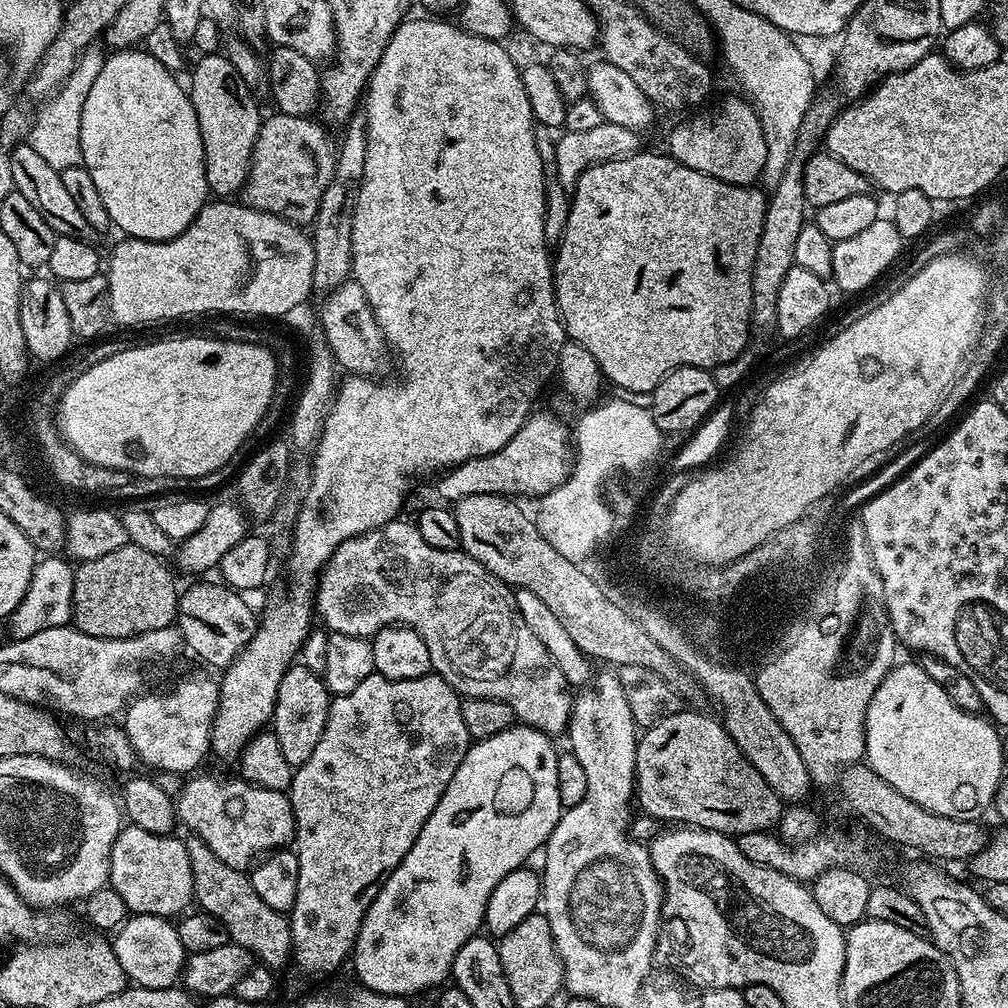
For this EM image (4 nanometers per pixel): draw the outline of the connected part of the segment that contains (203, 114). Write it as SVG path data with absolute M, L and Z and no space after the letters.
M204 54L199 59L200 61L192 68L190 95L194 106L194 114L198 114L198 130L202 130L208 191L216 198L232 198L241 191L248 180L248 173L251 170L252 151L255 148L255 140L258 138L262 123L262 115L260 116L261 105L250 90L247 89L238 71L227 61L223 54Z

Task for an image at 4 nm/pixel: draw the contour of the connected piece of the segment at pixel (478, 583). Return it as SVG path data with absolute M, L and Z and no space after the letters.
M404 518L391 520L380 528L364 532L360 536L342 542L334 550L328 563L324 565L324 571L319 573L314 589L314 608L319 619L320 616L324 619L323 627L329 633L337 632L338 634L371 638L389 626L412 628L420 635L422 642L426 642L426 650L430 650L432 672L442 677L461 697L473 696L474 698L490 698L498 702L506 702L506 706L510 706L510 710L514 710L516 720L521 725L536 728L540 732L557 734L556 732L563 733L567 729L568 719L572 716L573 689L566 682L562 670L558 670L554 658L550 658L550 654L546 654L546 646L542 646L542 642L538 642L538 634L534 634L534 630L530 630L530 626L526 626L526 618L522 618L522 614L518 610L513 589L503 584L494 574L490 574L490 570L486 570L467 552L454 548L438 550L434 546L430 546L426 542L426 538L422 538L422 534L416 529L415 524L409 524Z

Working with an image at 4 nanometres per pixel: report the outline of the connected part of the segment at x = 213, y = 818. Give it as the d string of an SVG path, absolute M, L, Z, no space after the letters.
M193 775L183 781L179 789L176 801L176 818L181 825L185 824L191 835L197 836L226 866L234 866L241 870L253 867L254 862L259 861L265 854L274 852L276 849L287 849L293 843L296 835L296 819L292 813L292 801L283 792L266 790L246 781L233 778L227 780L224 776L200 776Z

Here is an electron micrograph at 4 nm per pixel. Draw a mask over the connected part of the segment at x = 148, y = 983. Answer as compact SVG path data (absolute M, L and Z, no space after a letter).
M138 915L128 917L113 935L112 949L122 965L129 981L146 989L166 989L175 987L183 975L188 953L179 941L175 925L158 915Z

